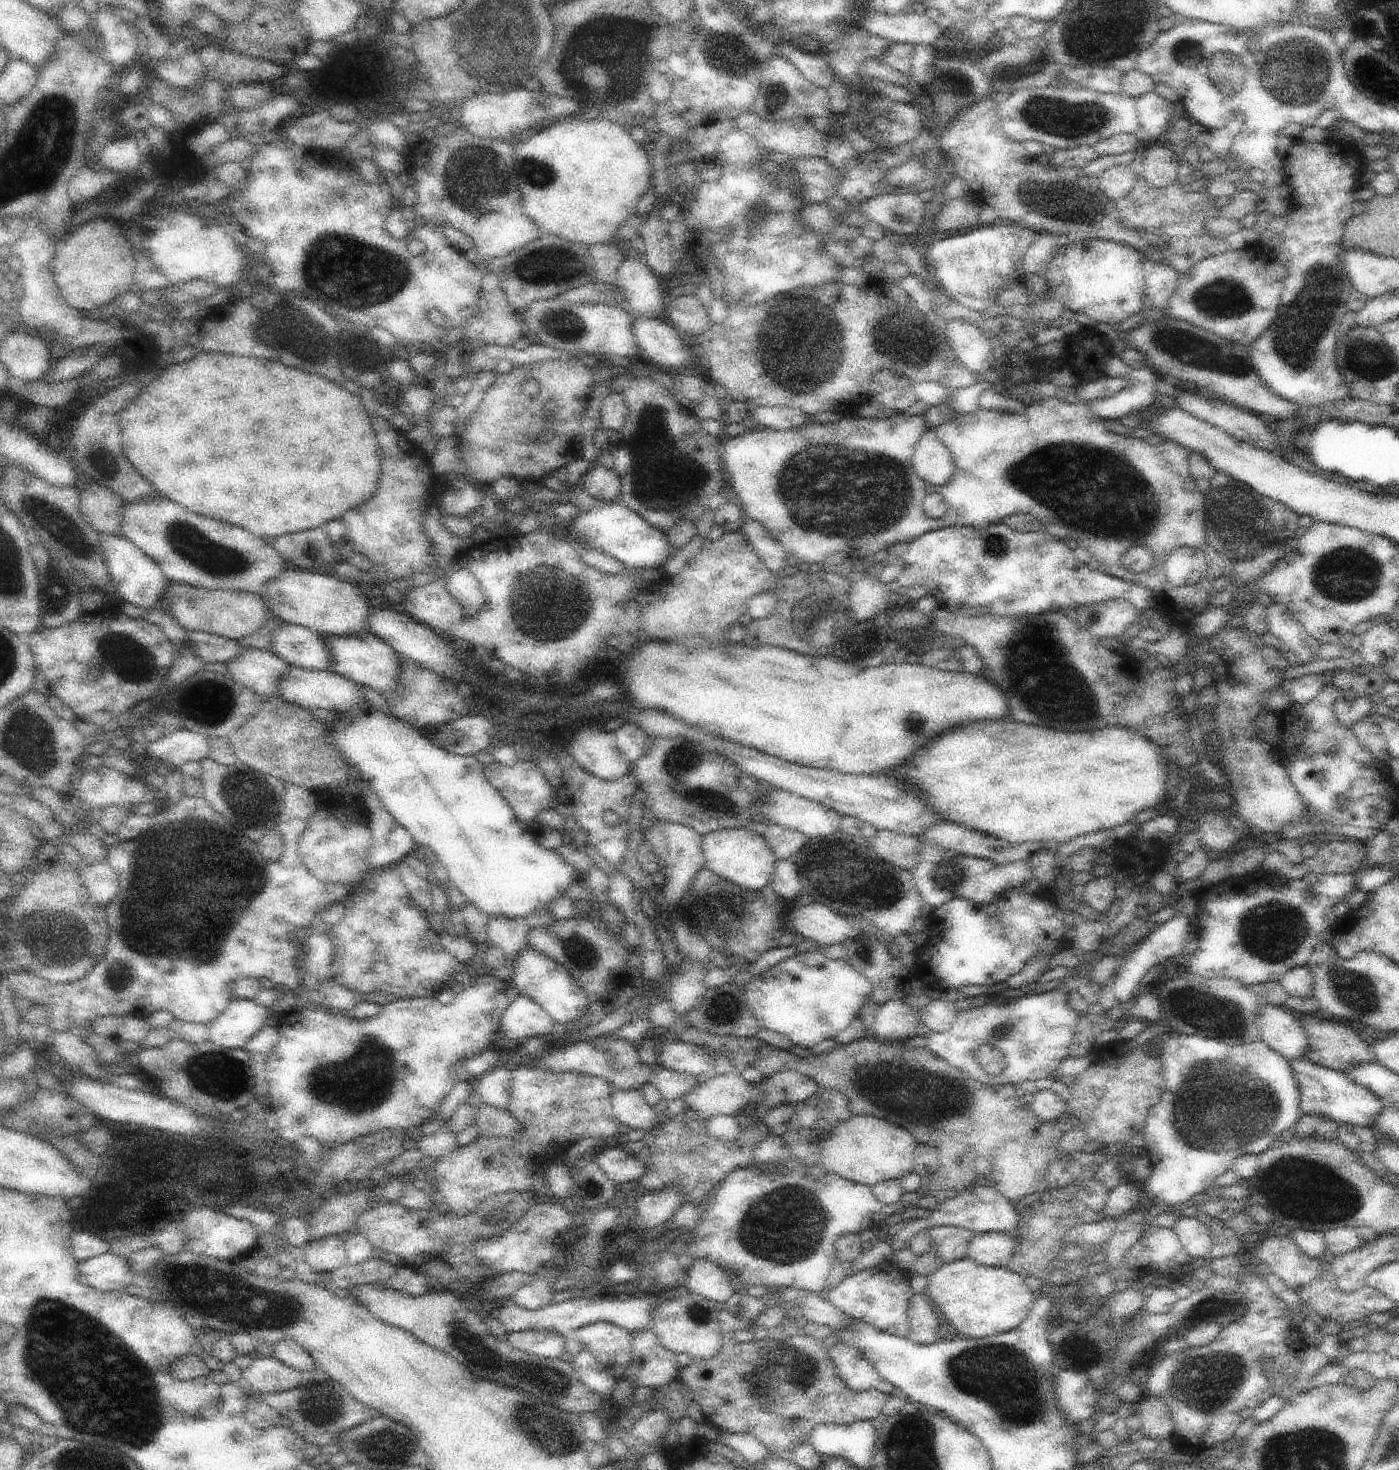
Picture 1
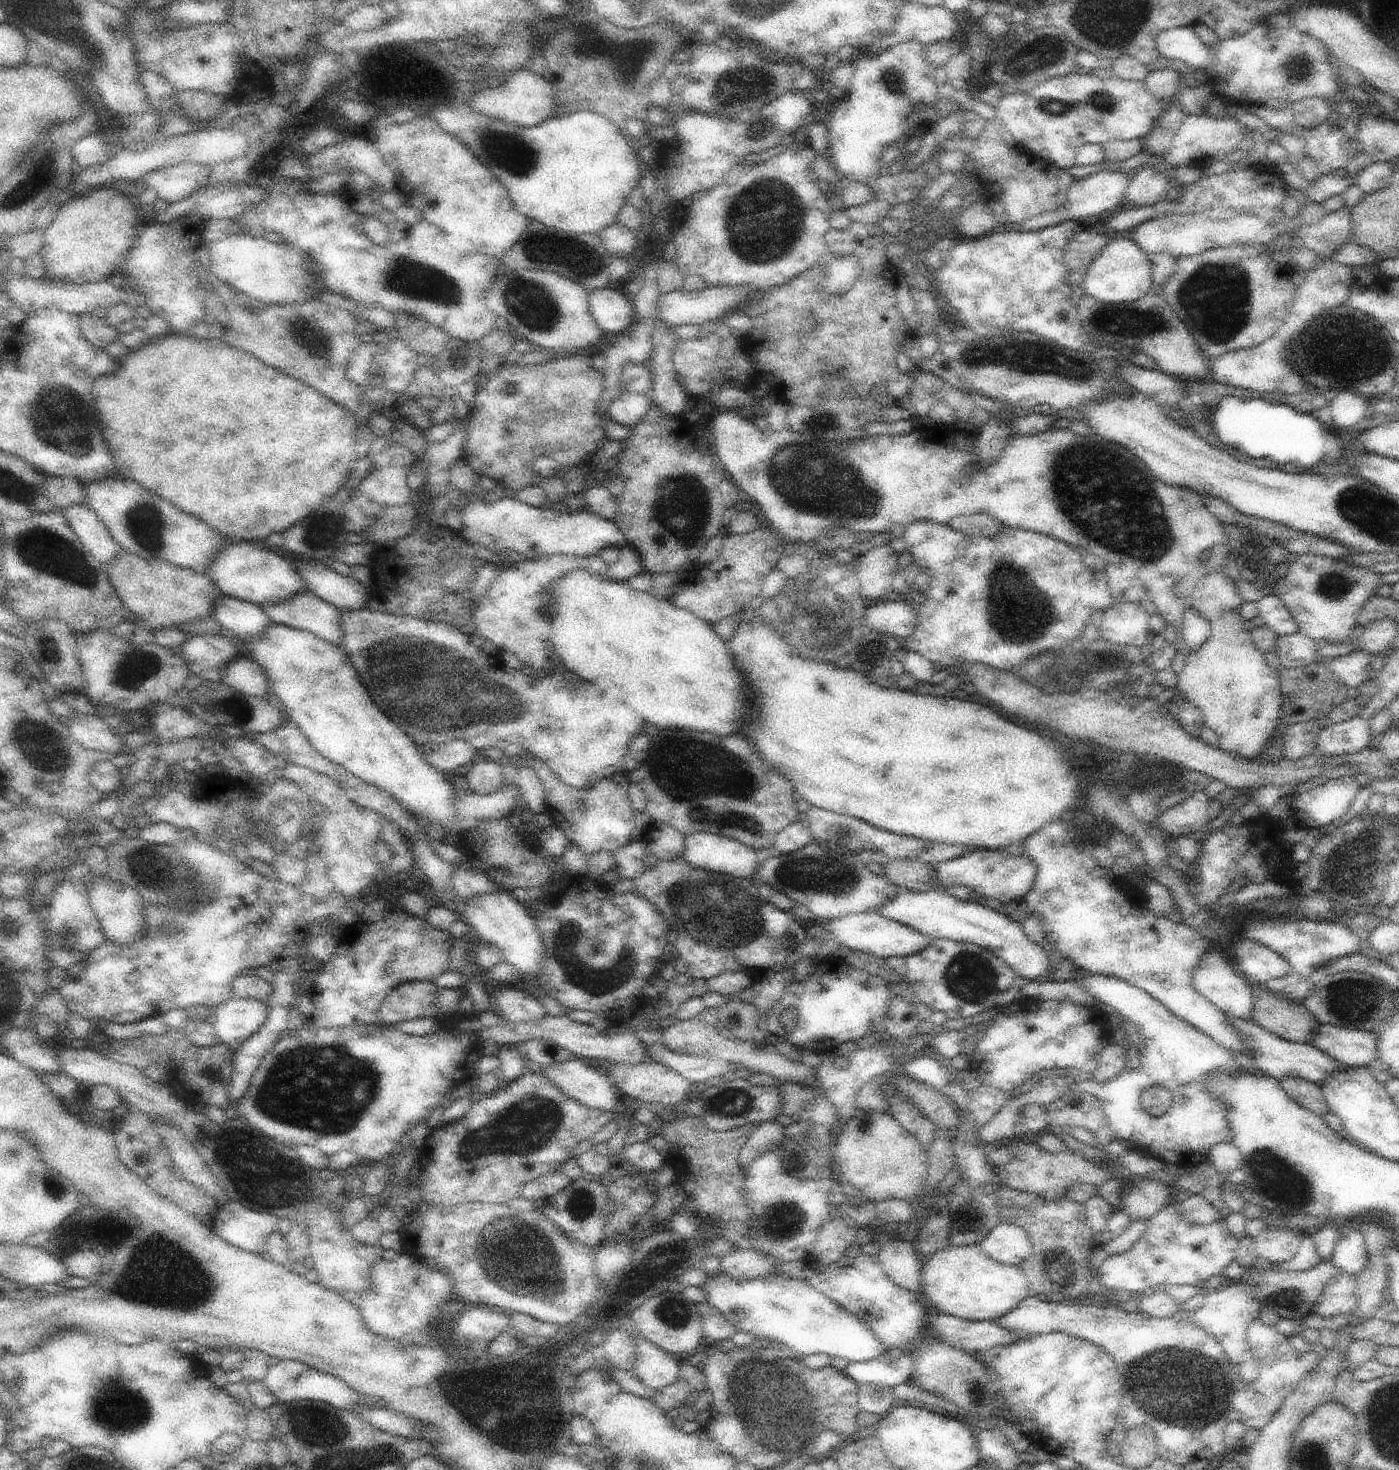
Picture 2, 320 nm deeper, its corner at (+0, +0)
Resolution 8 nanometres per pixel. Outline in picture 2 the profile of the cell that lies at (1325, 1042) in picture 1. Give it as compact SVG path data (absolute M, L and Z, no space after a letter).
M1250 981L1255 996L1251 1020L1280 1038L1309 1043L1320 1023L1302 1004L1277 995L1266 985Z

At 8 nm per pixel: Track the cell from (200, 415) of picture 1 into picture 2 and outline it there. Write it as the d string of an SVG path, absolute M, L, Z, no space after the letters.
M170 332L159 340L148 341L140 348L131 350L128 355L120 359L120 366L116 374L110 373L97 378L92 387L92 396L97 402L97 407L100 408L98 412L104 426L104 440L113 456L116 474L135 480L142 488L161 496L201 521L208 522L208 525L228 540L264 543L265 538L270 534L283 533L307 517L310 512L314 512L345 485L351 466L357 458L355 448L358 418L346 407L332 402L315 388L290 378L288 374L272 366L266 366L262 360L243 348L235 347L223 339L199 339L191 334L178 335Z

